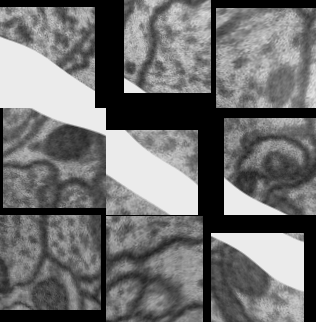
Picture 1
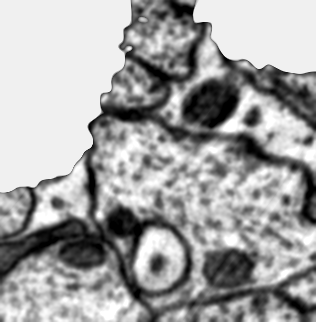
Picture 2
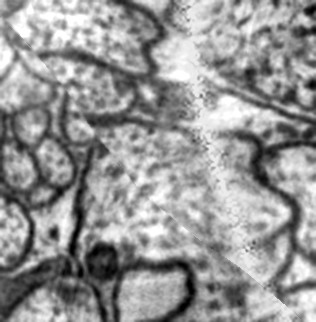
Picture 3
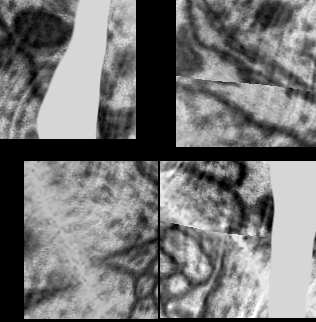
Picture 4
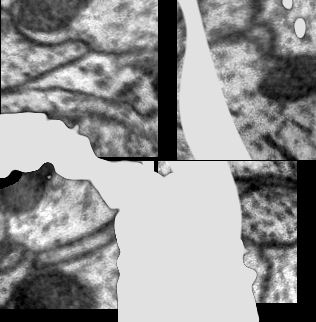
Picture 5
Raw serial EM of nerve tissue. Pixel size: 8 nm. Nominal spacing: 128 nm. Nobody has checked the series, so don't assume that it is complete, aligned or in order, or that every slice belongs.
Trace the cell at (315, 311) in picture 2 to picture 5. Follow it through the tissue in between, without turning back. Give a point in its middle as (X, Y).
(7, 254)

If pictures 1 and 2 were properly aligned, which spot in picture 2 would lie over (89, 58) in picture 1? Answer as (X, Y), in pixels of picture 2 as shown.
(286, 97)

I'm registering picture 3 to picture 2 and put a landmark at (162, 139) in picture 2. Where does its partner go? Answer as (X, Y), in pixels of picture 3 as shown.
(147, 131)

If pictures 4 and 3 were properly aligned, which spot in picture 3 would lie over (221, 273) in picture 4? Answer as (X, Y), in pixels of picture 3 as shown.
(76, 169)

